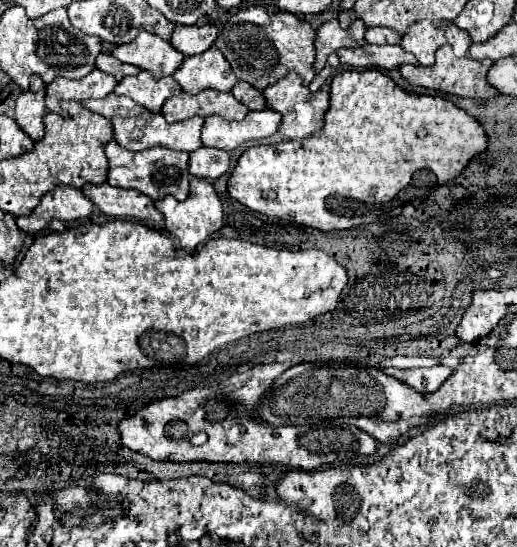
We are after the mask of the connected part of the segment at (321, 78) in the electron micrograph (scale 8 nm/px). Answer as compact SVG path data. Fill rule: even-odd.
M325 67L321 72L316 73L315 78L309 85L309 90L313 93L317 92L322 85L327 84L327 80L331 75L331 68Z

